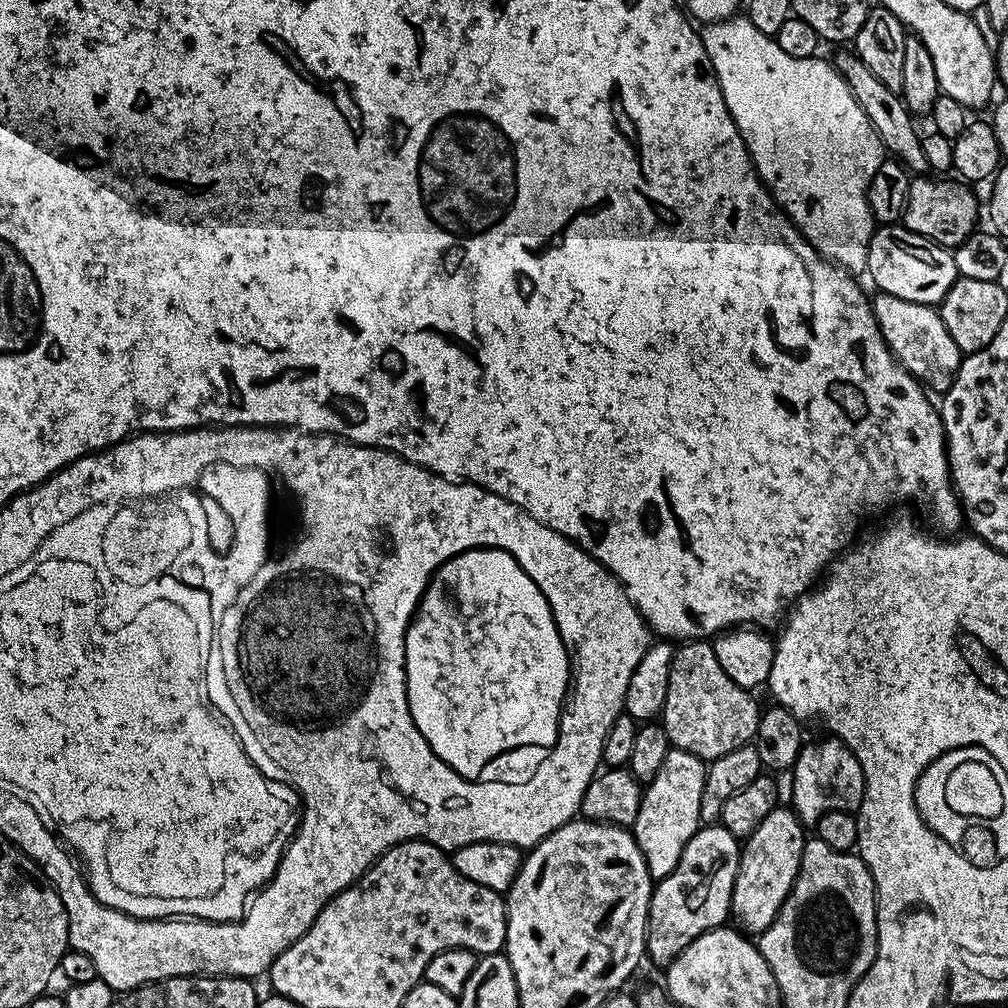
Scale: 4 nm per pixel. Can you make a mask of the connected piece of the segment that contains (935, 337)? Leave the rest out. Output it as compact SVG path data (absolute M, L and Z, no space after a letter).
M885 292L873 295L871 301L878 330L886 346L896 355L896 361L933 393L947 392L960 368L962 353L958 350L954 338L950 338L950 330L946 330L939 311L931 304L906 302Z

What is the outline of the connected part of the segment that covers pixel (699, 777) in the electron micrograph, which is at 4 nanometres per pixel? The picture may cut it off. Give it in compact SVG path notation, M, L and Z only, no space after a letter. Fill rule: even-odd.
M673 748L666 754L666 762L662 762L662 770L658 770L655 778L643 789L638 818L630 831L638 842L638 850L642 850L642 858L646 858L653 881L662 881L670 875L682 858L682 850L686 850L692 835L702 827L700 799L705 771L705 761L680 748Z

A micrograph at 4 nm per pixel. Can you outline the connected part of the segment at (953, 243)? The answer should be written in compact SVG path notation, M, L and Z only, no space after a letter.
M928 174L909 179L902 227L914 234L922 234L943 248L954 250L967 236L977 231L976 215L979 212L981 215L982 208L976 205L976 196L968 189L971 187L967 183L944 179L948 178L933 178Z

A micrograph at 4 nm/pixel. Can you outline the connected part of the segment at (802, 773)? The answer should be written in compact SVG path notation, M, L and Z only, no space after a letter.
M827 738L799 749L790 769L792 801L790 807L800 823L814 826L822 814L834 810L855 813L864 800L864 771L858 758L841 740Z

